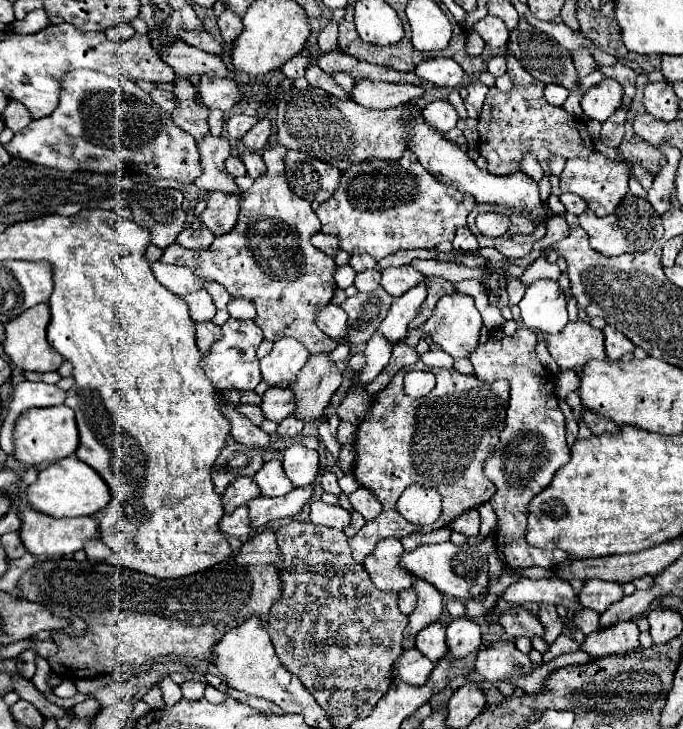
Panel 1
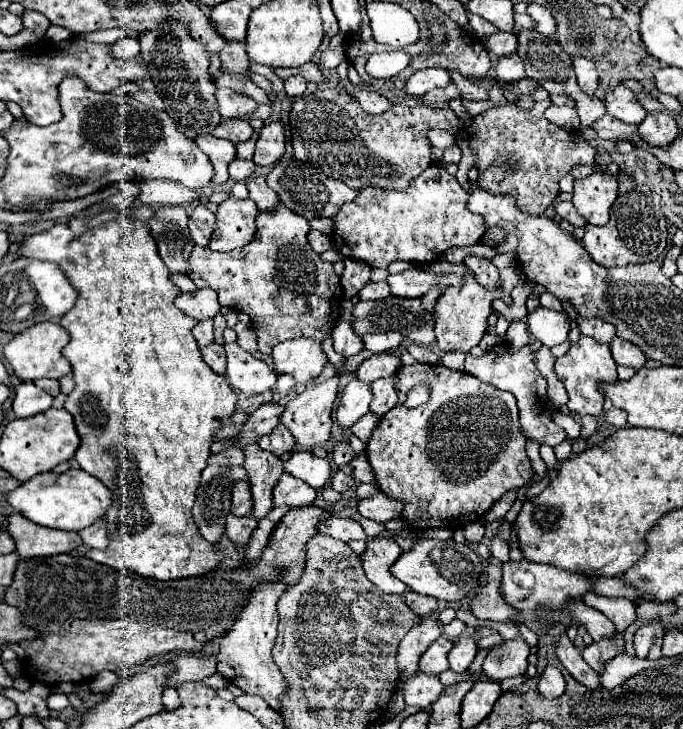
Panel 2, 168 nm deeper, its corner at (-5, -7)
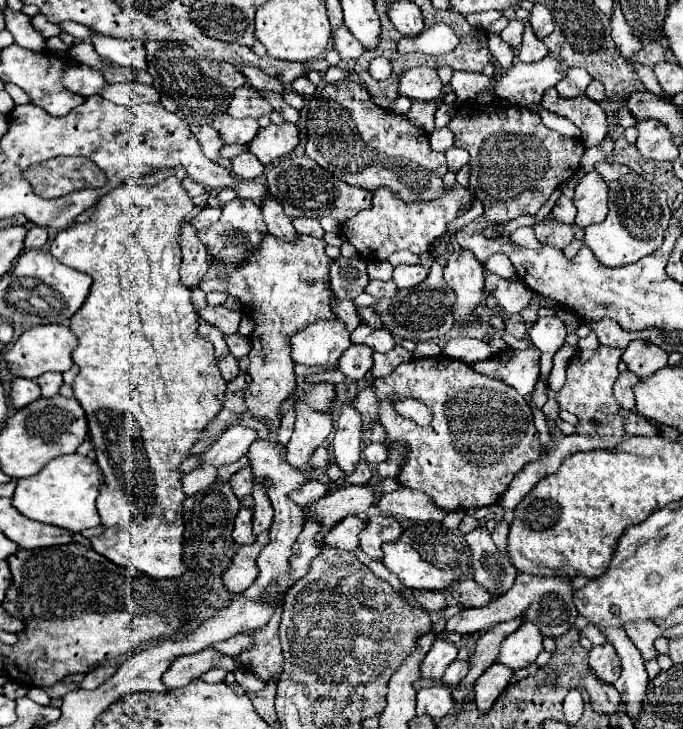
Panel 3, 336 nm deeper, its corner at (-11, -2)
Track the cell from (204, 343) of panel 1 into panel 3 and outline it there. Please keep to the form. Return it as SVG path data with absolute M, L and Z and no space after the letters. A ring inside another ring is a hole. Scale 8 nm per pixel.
M227 354L225 358L219 360L219 370L221 370L221 376L229 382L231 378L235 378L239 374L239 366L237 366L237 358L233 354Z

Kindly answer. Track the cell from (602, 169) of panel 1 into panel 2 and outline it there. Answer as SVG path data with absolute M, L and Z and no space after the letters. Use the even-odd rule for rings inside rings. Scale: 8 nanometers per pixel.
M593 173L575 181L573 205L577 213L591 225L605 225L609 221L609 209L617 197L617 177L605 173Z

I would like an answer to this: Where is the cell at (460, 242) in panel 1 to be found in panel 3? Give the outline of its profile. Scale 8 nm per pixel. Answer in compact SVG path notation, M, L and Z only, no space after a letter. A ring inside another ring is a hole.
M485 270L485 290L507 314L519 314L531 300L531 290L523 282L505 280L491 270Z

